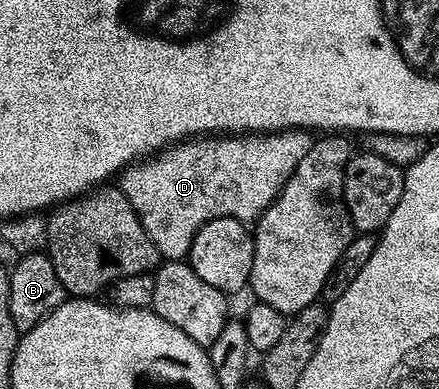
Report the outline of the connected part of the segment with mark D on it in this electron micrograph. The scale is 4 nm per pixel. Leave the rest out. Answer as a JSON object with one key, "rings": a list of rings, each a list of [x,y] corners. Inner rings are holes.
{"rings":[[[307,130],[260,132],[255,136],[197,136],[191,140],[177,142],[176,145],[169,146],[167,150],[162,150],[153,157],[145,158],[129,166],[127,170],[119,175],[118,188],[126,196],[126,200],[130,200],[134,212],[142,220],[142,228],[146,228],[146,232],[150,236],[152,243],[156,245],[156,251],[159,252],[161,259],[184,260],[187,259],[188,250],[192,246],[192,237],[206,224],[210,224],[210,220],[237,218],[239,222],[245,224],[255,223],[256,219],[263,214],[265,208],[280,195],[282,188],[286,184],[286,180],[290,180],[294,168],[298,168],[298,163],[302,161],[302,156],[306,156],[306,152],[310,152],[313,141],[313,135]]]}

